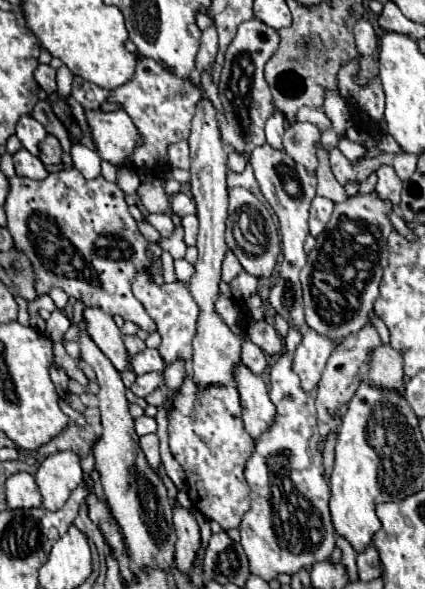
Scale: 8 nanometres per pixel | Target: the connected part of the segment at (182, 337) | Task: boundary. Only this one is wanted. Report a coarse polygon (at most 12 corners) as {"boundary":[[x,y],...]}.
{"boundary":[[137,274],[133,294],[157,324],[167,364],[191,360],[199,306],[187,284]]}

